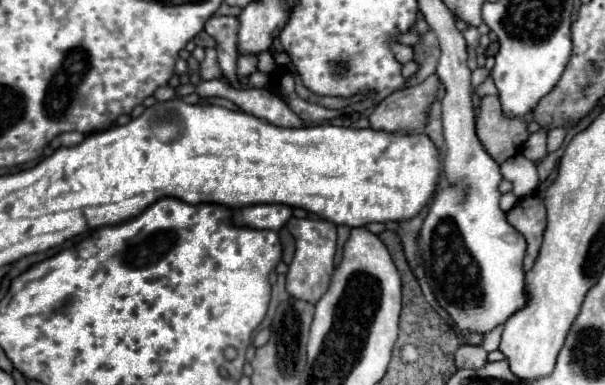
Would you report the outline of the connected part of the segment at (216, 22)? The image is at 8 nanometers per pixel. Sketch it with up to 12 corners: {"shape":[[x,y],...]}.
{"shape":[[212,16],[204,30],[218,42],[224,78],[236,86],[238,18]]}

